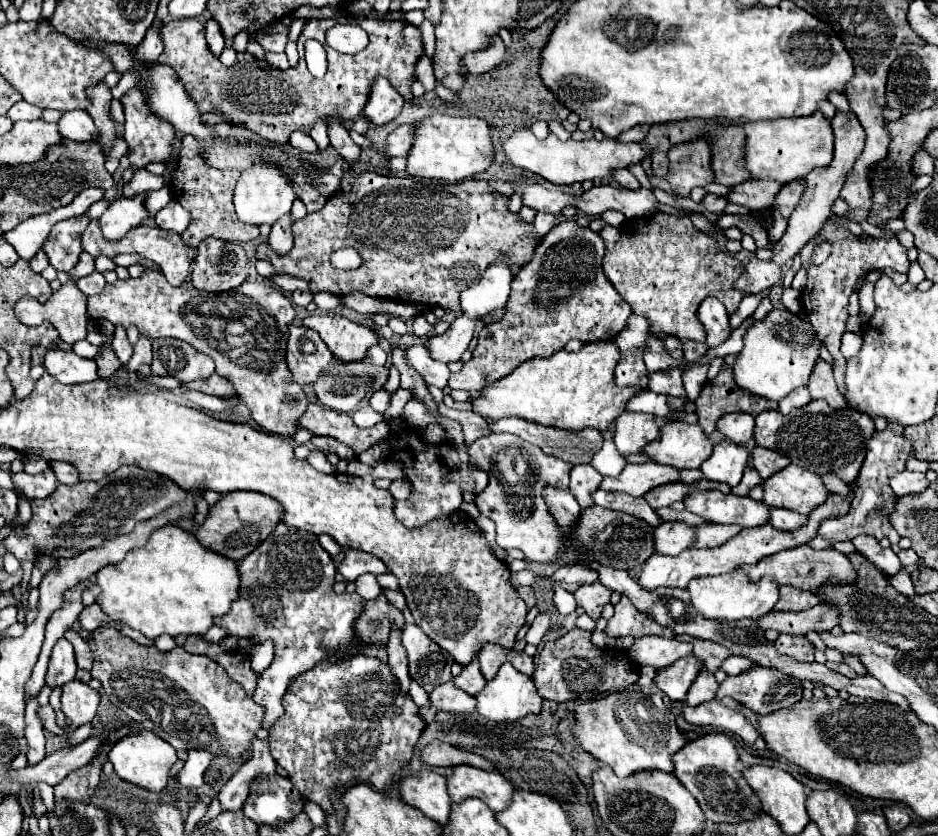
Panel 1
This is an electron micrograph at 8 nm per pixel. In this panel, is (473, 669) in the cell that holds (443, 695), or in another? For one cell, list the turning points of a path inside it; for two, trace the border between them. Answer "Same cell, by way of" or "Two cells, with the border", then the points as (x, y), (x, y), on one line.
Two cells, with the border (452, 679), (454, 681), (454, 684), (459, 689), (462, 689), (464, 690), (464, 692), (467, 692), (468, 694), (471, 694), (472, 696), (476, 697)

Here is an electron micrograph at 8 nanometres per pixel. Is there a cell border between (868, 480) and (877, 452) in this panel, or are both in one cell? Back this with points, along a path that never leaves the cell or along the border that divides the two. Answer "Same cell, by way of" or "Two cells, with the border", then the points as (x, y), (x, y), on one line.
Same cell, by way of (875, 466)

